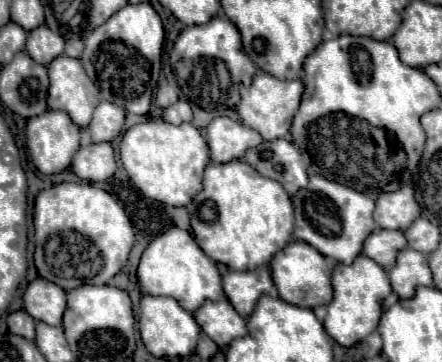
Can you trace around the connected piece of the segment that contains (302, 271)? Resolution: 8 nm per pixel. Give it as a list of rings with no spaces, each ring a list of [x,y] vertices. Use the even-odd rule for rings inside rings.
[[[290,242],[284,250],[280,250],[272,262],[272,280],[278,288],[282,300],[296,304],[300,308],[316,308],[326,306],[332,300],[332,284],[330,284],[330,270],[326,268],[326,260],[316,248],[306,242]]]

